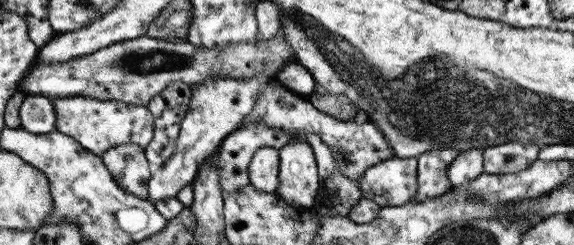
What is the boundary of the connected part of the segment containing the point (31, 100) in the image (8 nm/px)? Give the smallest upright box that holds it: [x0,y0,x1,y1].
[19,94,57,134]

